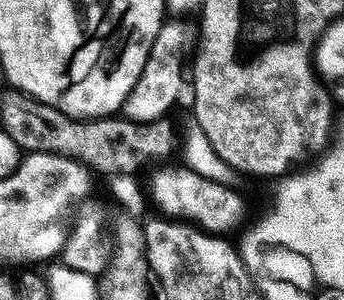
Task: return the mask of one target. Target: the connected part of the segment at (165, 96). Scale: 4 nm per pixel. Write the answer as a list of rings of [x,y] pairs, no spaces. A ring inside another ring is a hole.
[[[187,20],[164,21],[159,38],[151,49],[151,58],[145,64],[139,82],[122,108],[122,113],[132,122],[152,122],[166,118],[183,94],[183,73],[188,73],[189,63],[197,50],[197,30]],[[175,21],[175,22],[171,22]]]

